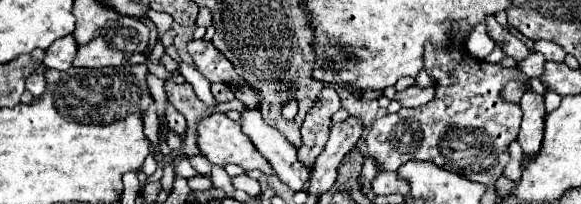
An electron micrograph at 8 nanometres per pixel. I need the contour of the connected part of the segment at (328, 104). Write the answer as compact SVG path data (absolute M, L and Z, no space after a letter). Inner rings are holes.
M324 87L312 109L308 111L304 123L302 123L302 147L298 149L298 157L306 167L312 167L316 155L322 153L330 125L332 125L332 115L342 107L340 97L334 87Z

